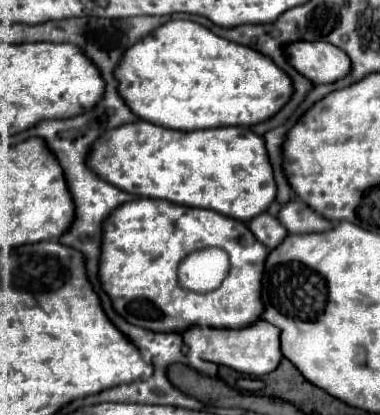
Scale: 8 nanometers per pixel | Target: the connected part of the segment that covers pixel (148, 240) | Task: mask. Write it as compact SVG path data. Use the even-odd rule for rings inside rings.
M135 198L119 206L119 210L111 212L103 222L103 242L101 242L101 258L99 258L99 280L105 294L111 298L111 304L117 314L135 326L153 332L183 332L185 328L199 324L211 328L243 328L251 322L259 320L263 312L261 304L261 278L263 278L263 262L267 258L267 248L259 244L247 224L223 216L219 212L205 208L193 208L171 204L167 200L151 200L151 198ZM207 246L223 248L229 254L229 274L223 284L209 294L195 294L191 290L183 290L177 278L177 264L189 252L203 250Z

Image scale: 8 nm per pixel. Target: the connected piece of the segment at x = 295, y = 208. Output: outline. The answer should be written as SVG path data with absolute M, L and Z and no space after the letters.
M289 200L281 206L279 210L279 222L287 226L291 234L301 234L301 232L323 232L333 228L329 220L313 212L305 202L301 200Z

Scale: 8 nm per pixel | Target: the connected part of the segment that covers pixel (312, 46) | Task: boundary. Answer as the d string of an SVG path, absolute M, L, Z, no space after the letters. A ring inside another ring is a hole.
M291 42L291 46L285 46L285 54L287 54L287 62L291 62L291 66L295 70L299 70L299 74L309 78L313 84L335 82L335 80L347 76L351 70L351 62L349 62L347 54L327 42Z

